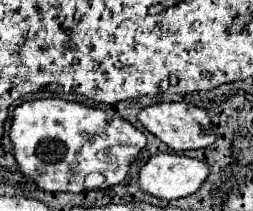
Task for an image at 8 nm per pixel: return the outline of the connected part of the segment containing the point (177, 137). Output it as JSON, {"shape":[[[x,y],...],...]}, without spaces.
{"shape":[[[161,102],[161,104],[153,104],[147,106],[139,112],[137,120],[141,122],[141,126],[145,130],[149,130],[153,136],[157,136],[163,144],[167,144],[169,148],[177,150],[177,152],[185,152],[185,150],[197,150],[197,148],[207,148],[209,144],[213,144],[215,136],[213,136],[213,124],[207,116],[207,112],[203,108],[191,106],[191,104],[179,104],[179,102]]]}

